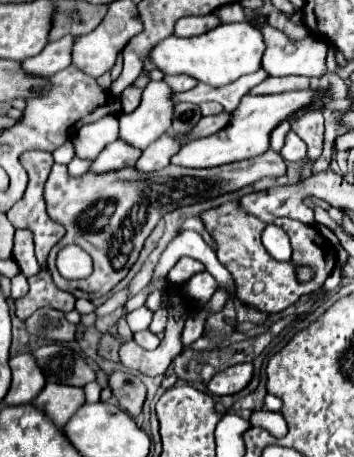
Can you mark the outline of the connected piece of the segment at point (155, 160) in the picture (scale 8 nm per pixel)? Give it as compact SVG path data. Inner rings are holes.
M162 134L156 142L152 142L144 152L142 158L136 162L138 170L146 170L146 172L154 172L154 170L162 170L170 164L170 158L180 150L182 142L178 138L172 138L170 134Z

